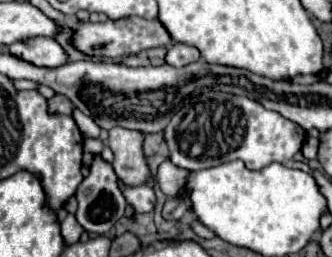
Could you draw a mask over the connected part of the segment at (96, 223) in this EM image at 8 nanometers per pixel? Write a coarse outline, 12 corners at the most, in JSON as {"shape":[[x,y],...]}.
{"shape":[[94,157],[76,191],[76,219],[106,235],[126,199],[112,165]]}

